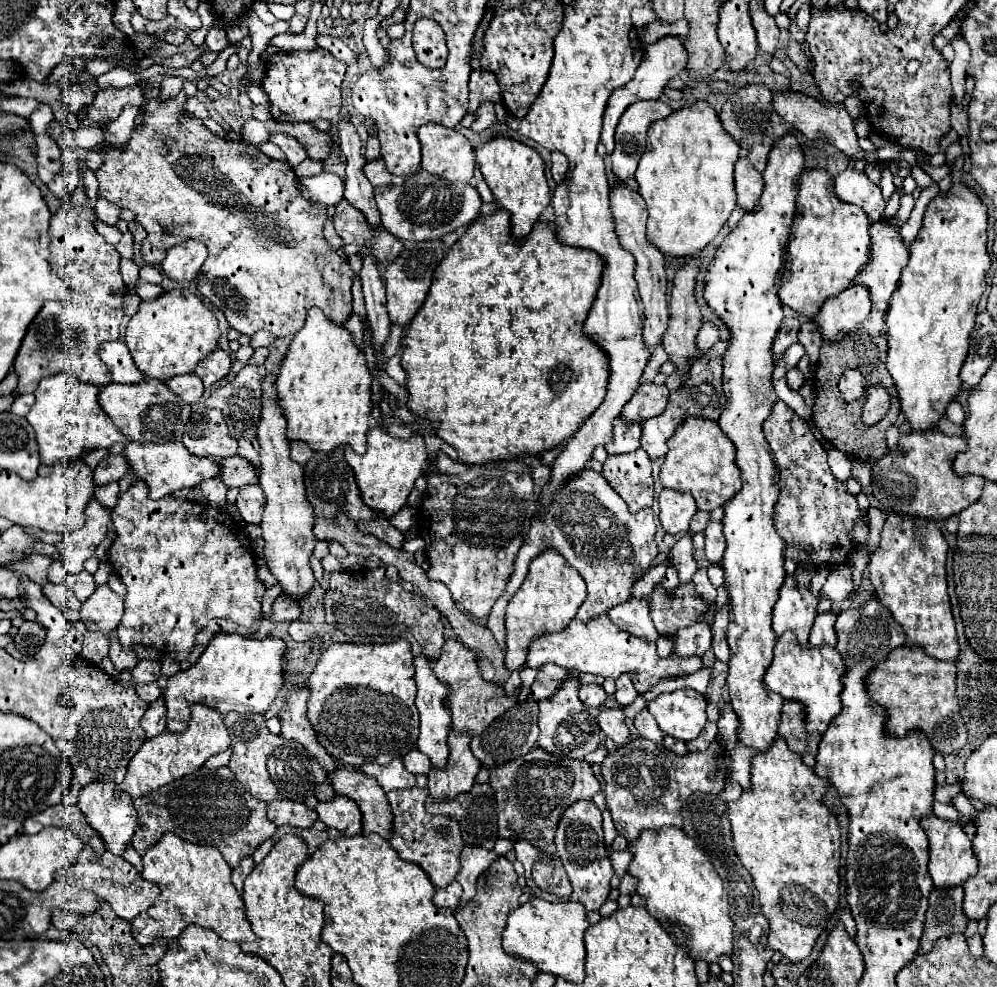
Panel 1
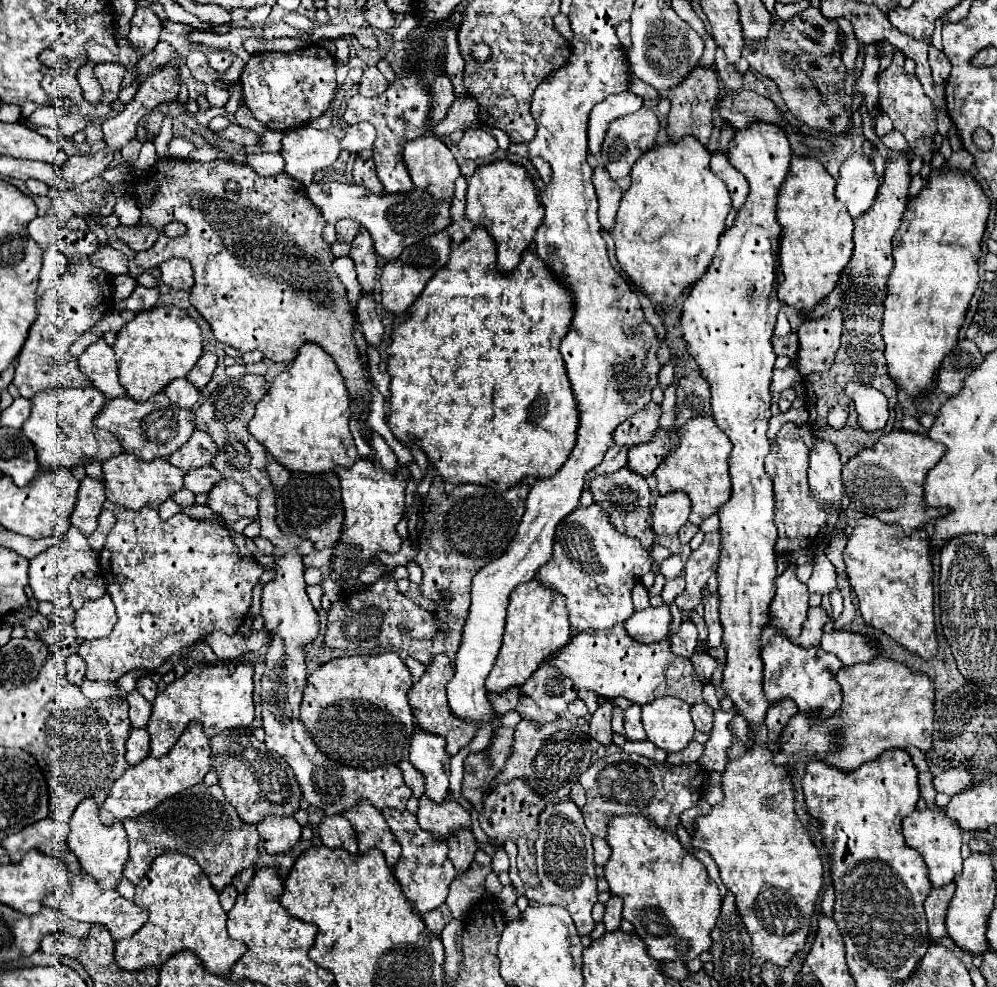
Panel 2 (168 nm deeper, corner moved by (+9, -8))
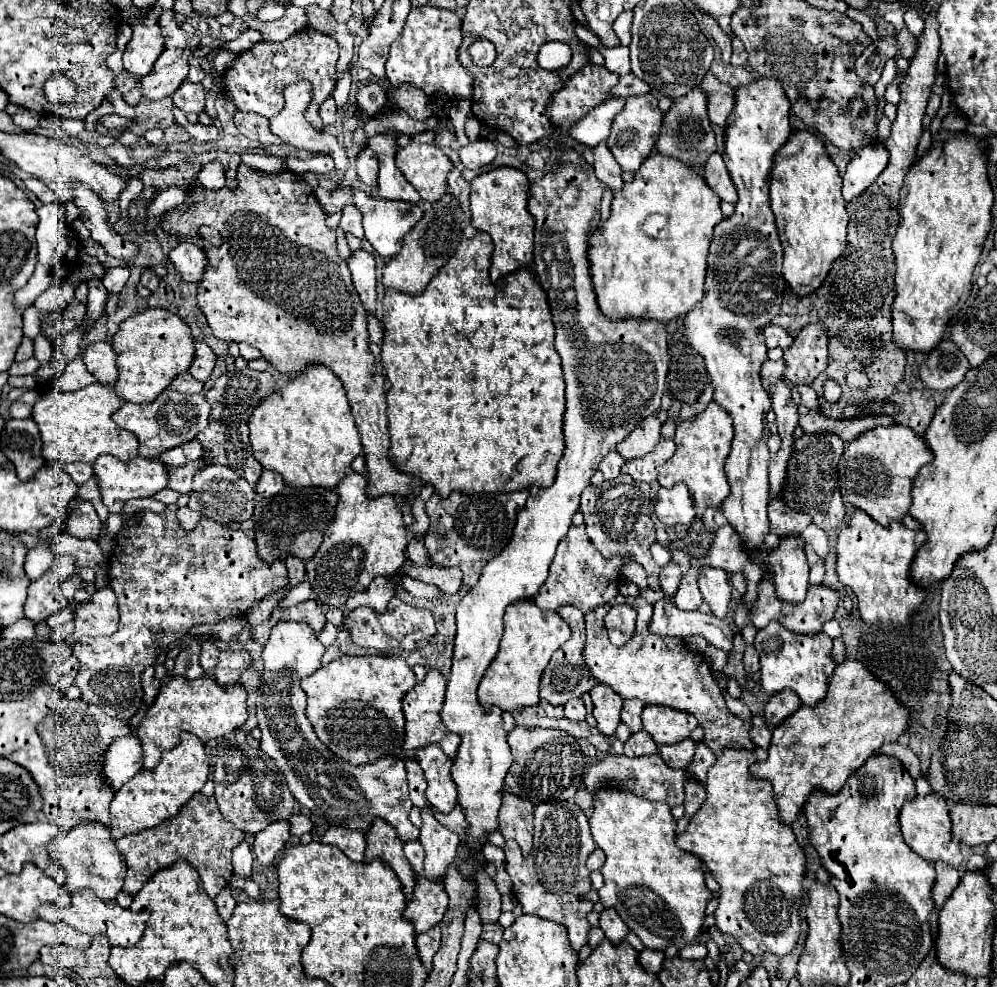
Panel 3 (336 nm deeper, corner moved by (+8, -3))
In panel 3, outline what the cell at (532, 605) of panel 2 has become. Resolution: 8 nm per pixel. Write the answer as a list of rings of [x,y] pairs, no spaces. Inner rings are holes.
[[[515,600],[505,610],[505,634],[501,640],[499,654],[495,662],[487,668],[481,684],[479,684],[479,702],[485,710],[497,706],[505,712],[533,706],[539,702],[539,680],[549,664],[549,658],[555,650],[559,650],[571,636],[569,624],[551,610],[541,610],[533,600]]]

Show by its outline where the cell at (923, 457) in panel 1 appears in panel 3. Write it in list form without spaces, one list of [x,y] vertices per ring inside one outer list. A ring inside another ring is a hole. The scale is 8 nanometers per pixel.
[[[893,424],[887,428],[873,428],[863,432],[859,438],[847,444],[841,462],[839,462],[839,488],[843,494],[843,500],[853,504],[855,508],[867,512],[875,522],[881,526],[889,526],[891,522],[901,522],[903,516],[909,512],[911,506],[911,490],[913,490],[913,480],[917,472],[933,460],[933,450],[927,446],[925,438],[917,436],[911,428]]]

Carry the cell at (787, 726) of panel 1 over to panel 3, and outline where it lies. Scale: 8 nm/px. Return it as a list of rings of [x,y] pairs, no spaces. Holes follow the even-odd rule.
[[[781,690],[779,694],[771,694],[771,698],[765,704],[765,720],[771,726],[779,726],[799,706],[801,706],[801,702],[799,702],[799,698],[795,698],[795,692],[791,692],[791,690]]]

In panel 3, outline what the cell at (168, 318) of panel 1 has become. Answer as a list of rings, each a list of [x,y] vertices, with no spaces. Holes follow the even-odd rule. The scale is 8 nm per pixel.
[[[149,308],[145,312],[127,318],[125,322],[119,324],[119,330],[115,332],[111,342],[119,354],[117,356],[119,378],[113,390],[123,400],[135,404],[153,402],[177,374],[189,370],[195,358],[195,340],[191,336],[191,328],[179,314],[163,308]]]

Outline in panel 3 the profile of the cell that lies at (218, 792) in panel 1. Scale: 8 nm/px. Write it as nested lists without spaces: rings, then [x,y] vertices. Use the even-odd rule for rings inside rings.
[[[197,792],[195,796],[191,796],[191,800],[179,810],[179,814],[173,820],[167,820],[161,826],[155,826],[155,828],[149,828],[149,830],[141,830],[141,832],[135,832],[135,834],[125,834],[123,838],[117,840],[119,852],[125,856],[125,862],[127,862],[127,874],[125,874],[123,890],[129,892],[129,894],[137,894],[143,888],[143,884],[157,870],[161,870],[165,866],[171,866],[177,860],[187,860],[191,866],[197,868],[197,872],[203,880],[205,892],[211,898],[215,898],[231,882],[231,876],[233,876],[231,850],[243,840],[245,840],[245,834],[235,830],[231,826],[231,822],[227,822],[219,814],[215,798]],[[167,824],[179,826],[179,832],[175,834],[175,840],[173,840],[173,832],[169,832]]]

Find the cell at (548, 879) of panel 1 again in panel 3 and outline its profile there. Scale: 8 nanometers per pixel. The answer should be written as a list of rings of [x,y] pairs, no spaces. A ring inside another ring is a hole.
[[[503,794],[499,808],[499,830],[505,838],[513,838],[521,850],[531,850],[533,838],[533,804],[517,794]]]

